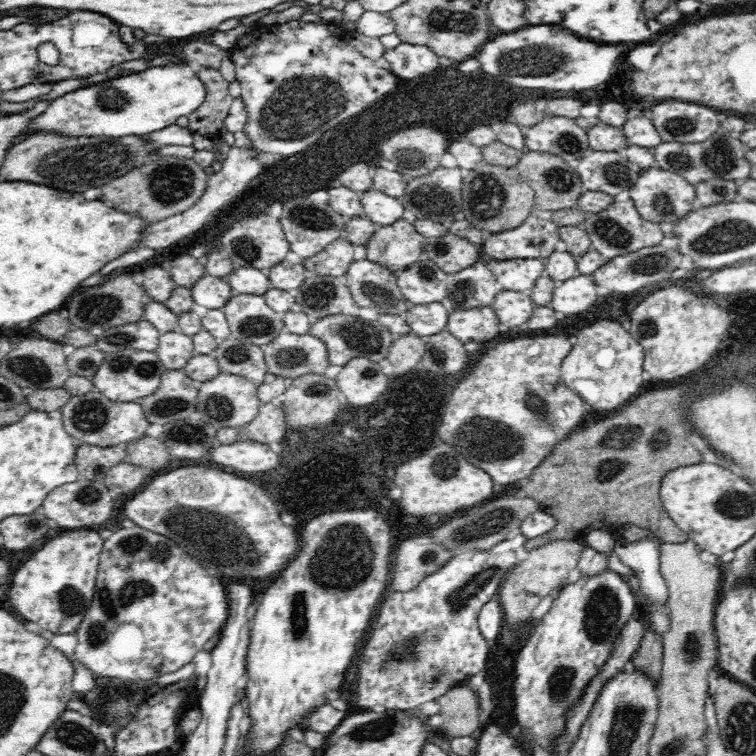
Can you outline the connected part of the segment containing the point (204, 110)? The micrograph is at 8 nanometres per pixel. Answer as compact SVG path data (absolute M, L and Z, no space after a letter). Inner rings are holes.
M197 68L200 80L206 85L206 98L187 117L189 128L208 137L222 137L227 132L226 117L235 99L228 91L229 83L218 68Z

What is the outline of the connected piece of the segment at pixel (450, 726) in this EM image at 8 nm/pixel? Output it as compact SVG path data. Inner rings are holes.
M450 688L446 694L434 699L440 705L438 712L428 716L433 721L435 734L442 739L470 736L482 727L476 695L455 692Z

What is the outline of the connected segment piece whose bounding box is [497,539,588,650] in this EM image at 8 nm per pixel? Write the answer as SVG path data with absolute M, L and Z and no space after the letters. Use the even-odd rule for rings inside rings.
M552 540L548 544L542 544L528 551L526 560L510 569L506 580L502 581L497 592L504 617L497 645L501 645L505 650L506 647L516 642L517 628L524 622L532 620L532 612L538 606L538 601L542 600L551 590L558 588L568 578L570 570L578 566L580 554L586 546L588 544L584 540Z

